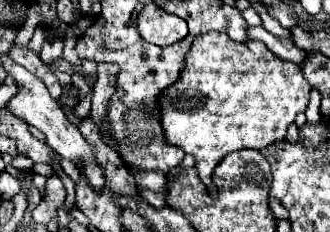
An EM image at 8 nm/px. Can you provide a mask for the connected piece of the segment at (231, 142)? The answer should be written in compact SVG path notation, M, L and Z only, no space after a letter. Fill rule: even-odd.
M207 32L195 36L191 50L185 58L185 68L177 84L173 84L161 96L161 114L163 114L163 128L167 134L167 142L183 148L187 154L195 156L195 168L199 172L201 182L207 190L215 196L215 188L211 184L213 168L229 154L241 148L255 148L261 150L271 146L271 142L285 140L287 126L295 122L299 112L305 112L309 104L311 86L303 78L301 66L295 62L285 62L271 54L263 42L247 40L235 42L223 32Z

